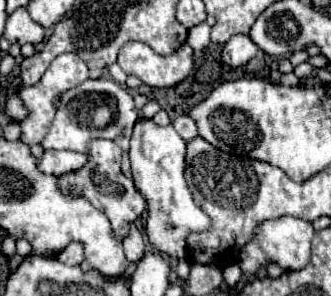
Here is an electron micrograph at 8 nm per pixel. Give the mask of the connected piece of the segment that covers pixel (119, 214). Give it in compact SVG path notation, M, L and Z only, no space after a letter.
M97 140L97 142L93 142L93 146L89 146L87 154L89 154L89 162L77 172L63 174L59 178L59 186L61 186L61 190L65 190L65 194L85 194L85 198L89 198L89 202L97 210L107 214L107 218L111 220L113 232L117 234L117 238L123 240L129 234L129 226L145 212L147 202L145 202L143 194L137 190L135 182L131 178L123 176L123 172L121 172L123 150L115 142Z

